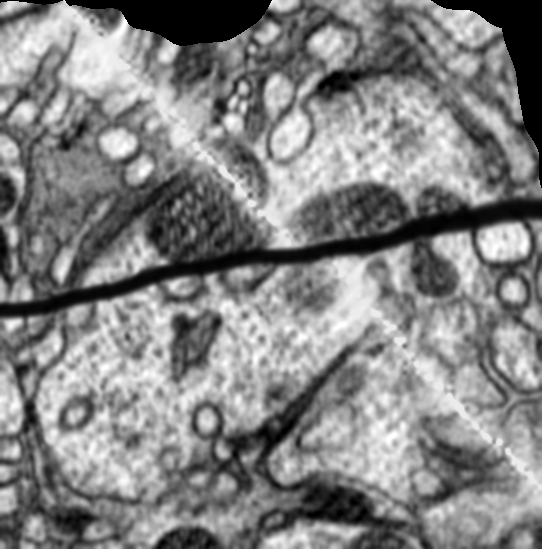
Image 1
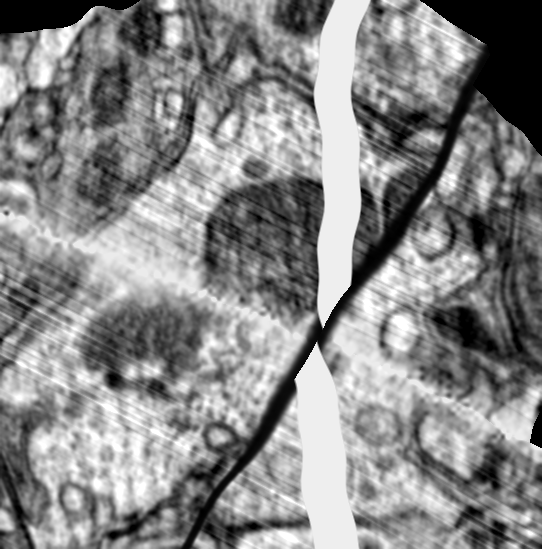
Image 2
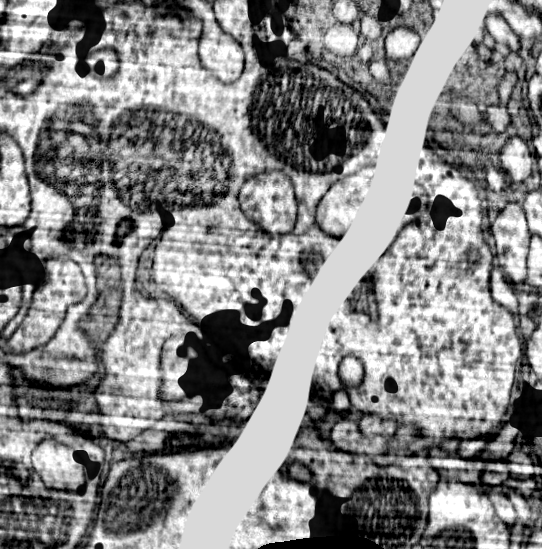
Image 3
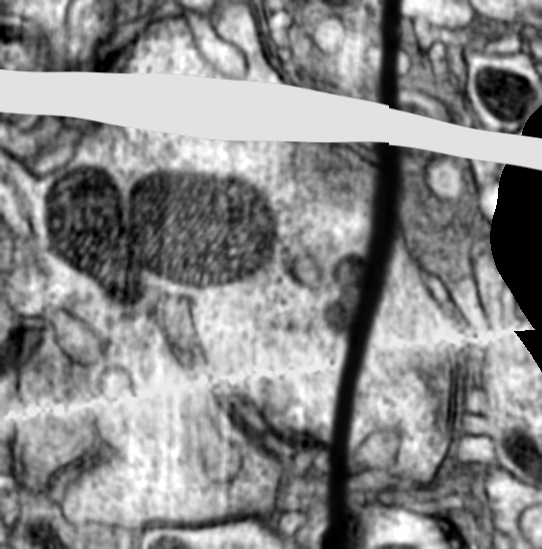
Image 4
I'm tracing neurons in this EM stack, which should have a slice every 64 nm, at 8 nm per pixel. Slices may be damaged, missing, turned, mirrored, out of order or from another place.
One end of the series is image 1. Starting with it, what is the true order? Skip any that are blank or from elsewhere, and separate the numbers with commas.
1, 3, 4, 2

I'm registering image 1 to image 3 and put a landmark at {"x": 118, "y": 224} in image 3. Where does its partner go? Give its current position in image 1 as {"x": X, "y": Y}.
{"x": 385, "y": 264}

